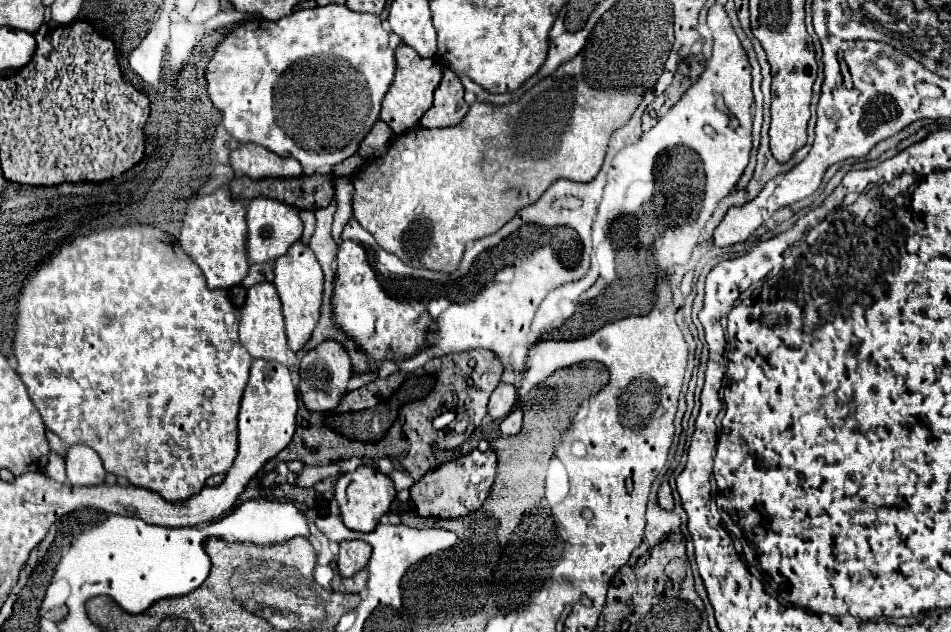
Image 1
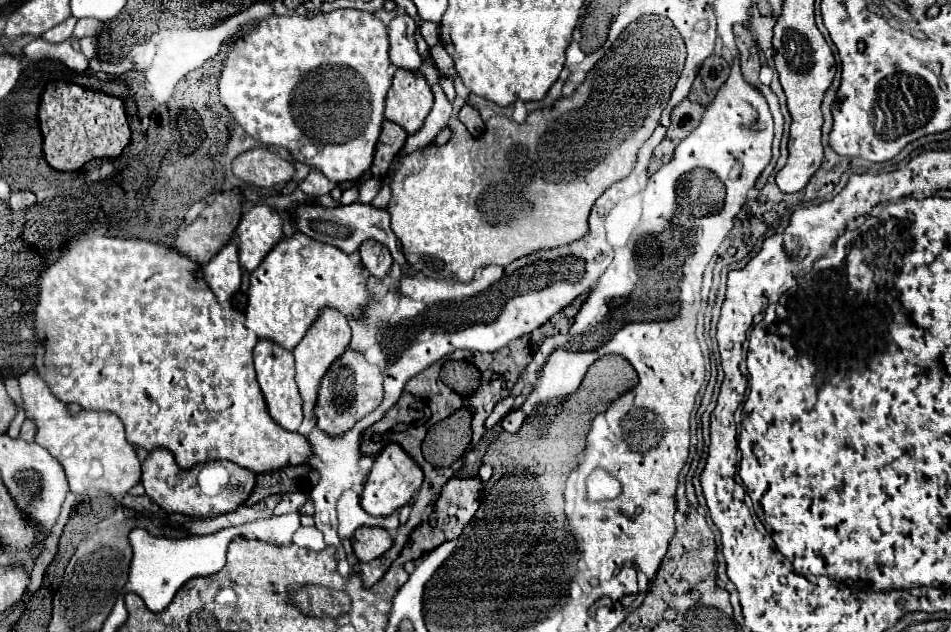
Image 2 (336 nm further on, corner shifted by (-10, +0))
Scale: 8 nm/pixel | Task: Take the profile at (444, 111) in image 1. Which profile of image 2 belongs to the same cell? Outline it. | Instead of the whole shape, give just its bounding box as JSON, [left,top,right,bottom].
[459,104,485,138]

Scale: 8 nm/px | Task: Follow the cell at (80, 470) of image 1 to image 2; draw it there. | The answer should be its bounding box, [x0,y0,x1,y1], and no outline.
[19,368,141,494]

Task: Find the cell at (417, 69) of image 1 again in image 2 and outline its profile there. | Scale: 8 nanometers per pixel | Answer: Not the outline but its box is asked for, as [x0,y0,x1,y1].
[385,70,433,134]

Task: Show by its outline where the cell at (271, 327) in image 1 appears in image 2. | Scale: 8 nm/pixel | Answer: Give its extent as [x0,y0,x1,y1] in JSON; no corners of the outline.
[245,232,373,350]

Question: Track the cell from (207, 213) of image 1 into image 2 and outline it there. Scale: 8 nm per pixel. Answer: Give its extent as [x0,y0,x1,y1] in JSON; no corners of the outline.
[203,242,241,302]

